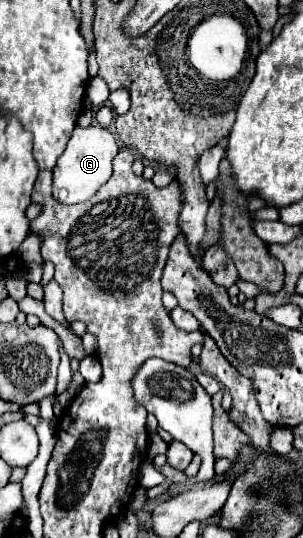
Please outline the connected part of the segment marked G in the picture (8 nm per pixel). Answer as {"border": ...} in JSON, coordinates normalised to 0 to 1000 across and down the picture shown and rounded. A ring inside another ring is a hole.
{"border":[[[300,230],[287,238],[254,234],[215,283],[195,290],[175,312],[175,368],[201,379],[261,379],[294,372],[366,331],[366,297],[386,283],[386,260],[360,242],[333,238],[327,230]]]}

